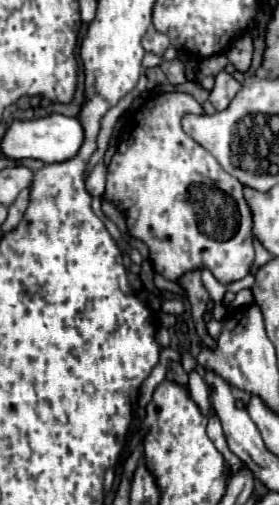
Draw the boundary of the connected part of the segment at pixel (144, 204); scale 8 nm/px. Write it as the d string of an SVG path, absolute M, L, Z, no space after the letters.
M165 92L165 94L159 94L155 98L151 98L149 102L145 102L123 126L123 132L121 132L121 140L119 140L119 146L117 146L117 152L115 156L111 158L111 164L107 168L107 192L105 192L105 200L117 204L125 214L127 214L127 226L129 226L129 232L141 240L147 248L149 248L149 260L155 268L155 272L167 280L181 280L185 274L189 272L195 272L195 270L209 270L221 284L229 286L231 282L235 280L241 280L249 274L251 266L253 266L253 258L255 258L255 250L253 250L253 212L243 196L243 186L237 178L233 178L231 174L227 174L221 164L205 150L201 148L193 138L189 138L183 128L181 128L181 118L185 114L203 114L203 106L191 96L191 94L183 94L183 92Z

